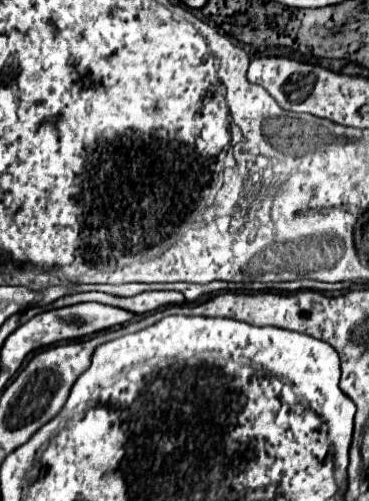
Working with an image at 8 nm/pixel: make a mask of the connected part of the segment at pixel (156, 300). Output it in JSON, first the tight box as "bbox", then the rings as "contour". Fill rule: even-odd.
{"bbox":[71,292,185,314],"contour":[[[103,292],[71,294],[71,304],[77,304],[77,302],[103,302],[103,304],[111,304],[117,308],[125,308],[135,314],[147,314],[147,312],[155,312],[165,306],[185,304],[185,296],[181,292],[143,292],[131,298],[121,298],[121,296],[103,294]]]}

